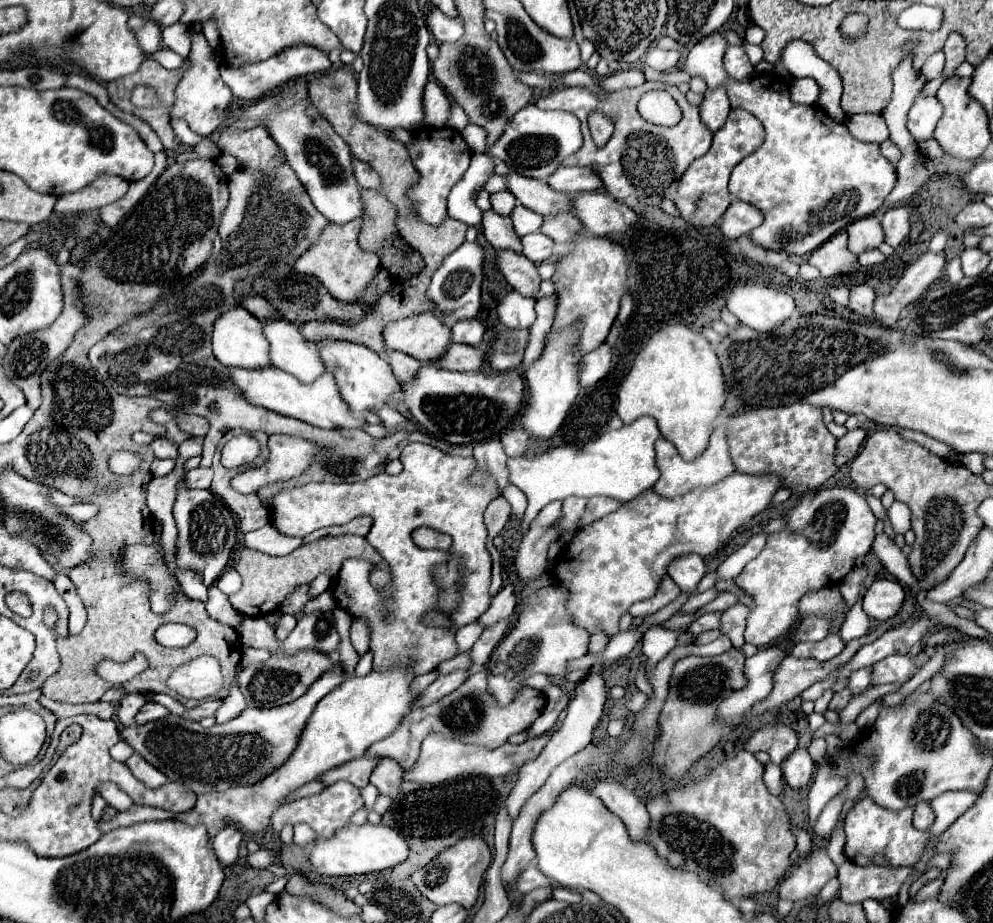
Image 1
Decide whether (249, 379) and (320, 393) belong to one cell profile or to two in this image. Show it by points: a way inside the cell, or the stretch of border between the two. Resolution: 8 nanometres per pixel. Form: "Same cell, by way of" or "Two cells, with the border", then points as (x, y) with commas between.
Same cell, by way of (285, 391)

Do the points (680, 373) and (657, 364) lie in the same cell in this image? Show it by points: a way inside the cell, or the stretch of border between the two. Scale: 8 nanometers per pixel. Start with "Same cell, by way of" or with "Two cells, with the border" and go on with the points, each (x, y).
Same cell, by way of (668, 368)

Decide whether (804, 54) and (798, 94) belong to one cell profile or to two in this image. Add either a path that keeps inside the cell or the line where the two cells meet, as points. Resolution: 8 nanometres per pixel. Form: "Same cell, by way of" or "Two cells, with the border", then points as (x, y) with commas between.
Two cells, with the border (793, 79), (809, 77), (813, 78), (813, 80), (816, 80), (819, 83), (822, 92), (817, 104)

